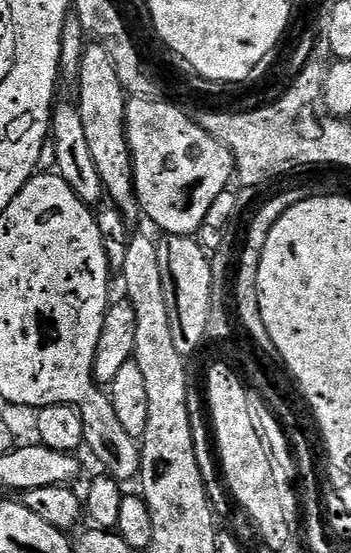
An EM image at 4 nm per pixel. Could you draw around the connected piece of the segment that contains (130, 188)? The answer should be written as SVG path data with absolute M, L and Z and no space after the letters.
M94 43L87 48L78 67L76 80L78 80L76 104L80 111L80 119L84 119L88 147L92 150L96 171L100 171L100 179L106 188L106 197L120 207L120 211L127 219L134 219L134 216L139 216L140 204L134 189L134 159L130 154L130 143L126 134L128 94L120 83L118 68L110 58L105 45Z

